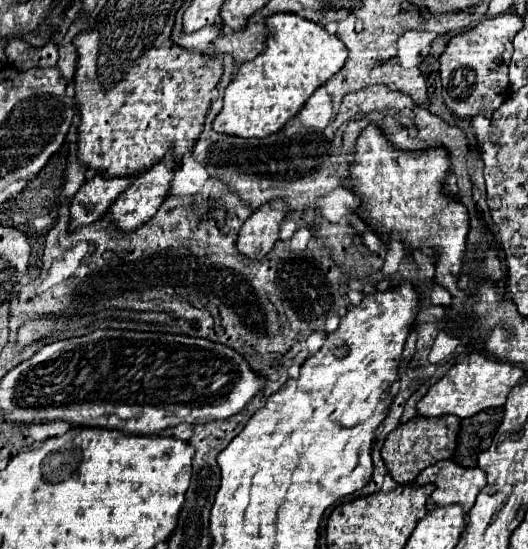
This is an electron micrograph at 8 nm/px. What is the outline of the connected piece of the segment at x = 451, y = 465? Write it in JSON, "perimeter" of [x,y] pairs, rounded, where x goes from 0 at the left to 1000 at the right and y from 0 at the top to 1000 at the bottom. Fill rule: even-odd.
{"perimeter":[[[833,840],[803,854],[788,869],[788,880],[792,883],[803,883],[803,880],[826,883],[818,909],[830,923],[867,916],[879,923],[879,931],[890,931],[890,923],[902,913],[902,902],[920,883],[920,862],[905,851],[883,854],[860,840]]]}

